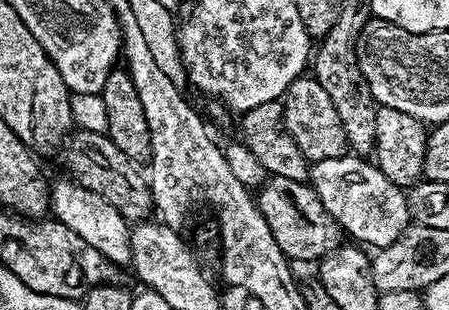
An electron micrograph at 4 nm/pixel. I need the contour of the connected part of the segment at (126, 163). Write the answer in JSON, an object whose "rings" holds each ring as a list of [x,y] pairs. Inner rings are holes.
{"rings":[[[86,129],[75,131],[66,149],[67,172],[80,186],[100,194],[104,202],[112,202],[116,210],[127,222],[149,221],[154,212],[154,199],[150,193],[147,177],[138,173],[139,168],[132,160],[121,153],[105,133],[92,132]]]}

